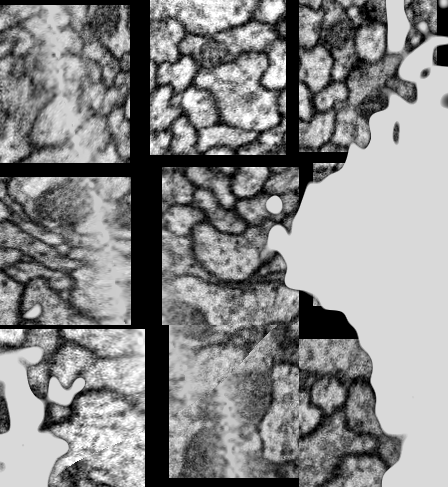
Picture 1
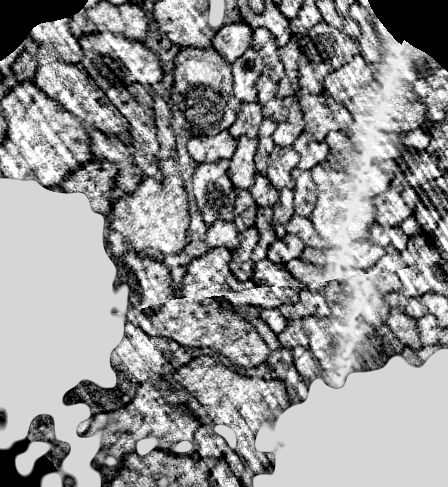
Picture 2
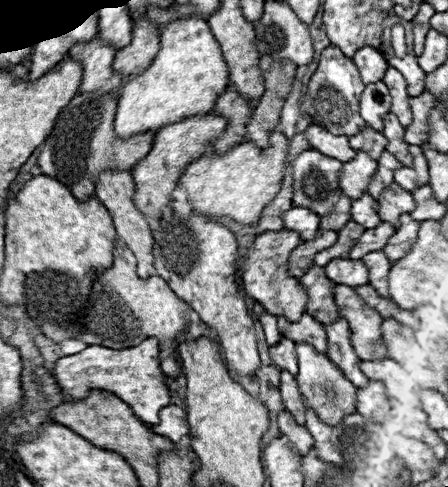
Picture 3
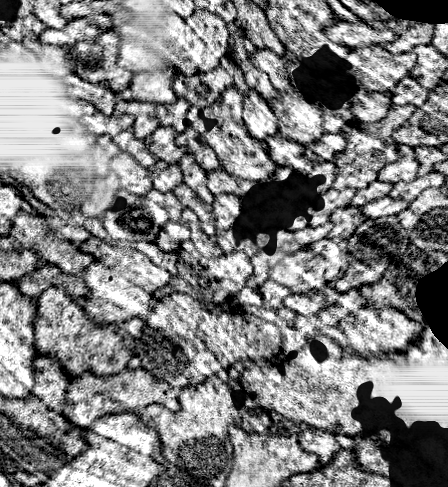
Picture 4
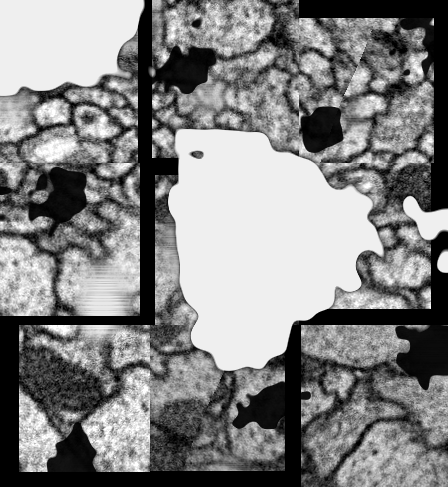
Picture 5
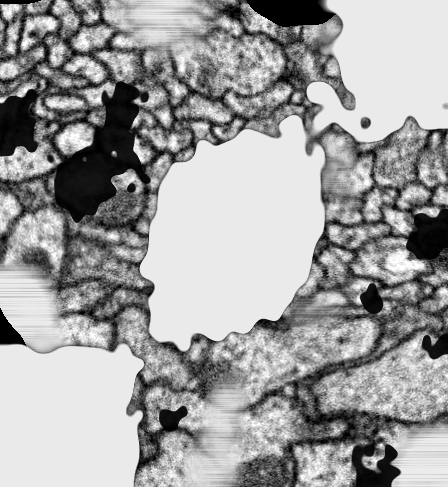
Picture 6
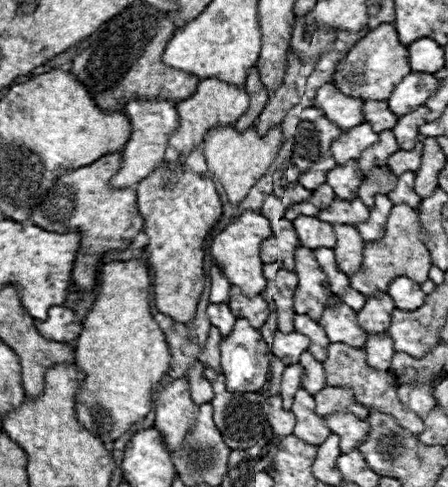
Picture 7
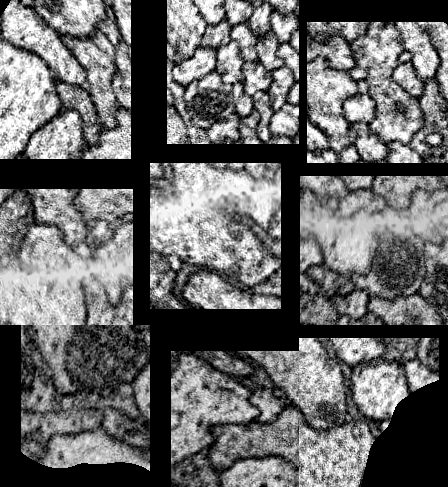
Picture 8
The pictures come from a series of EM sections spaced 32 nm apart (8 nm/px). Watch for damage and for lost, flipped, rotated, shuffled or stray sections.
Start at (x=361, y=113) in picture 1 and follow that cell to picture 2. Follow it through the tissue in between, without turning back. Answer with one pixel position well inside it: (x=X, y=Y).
(x=441, y=267)

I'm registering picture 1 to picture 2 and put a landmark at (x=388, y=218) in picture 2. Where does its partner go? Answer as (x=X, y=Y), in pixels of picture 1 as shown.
(x=320, y=83)

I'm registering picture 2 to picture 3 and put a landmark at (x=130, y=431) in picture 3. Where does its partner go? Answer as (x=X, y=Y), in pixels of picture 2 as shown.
(x=182, y=471)

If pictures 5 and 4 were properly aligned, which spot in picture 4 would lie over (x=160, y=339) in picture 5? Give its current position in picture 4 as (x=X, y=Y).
(x=172, y=372)

